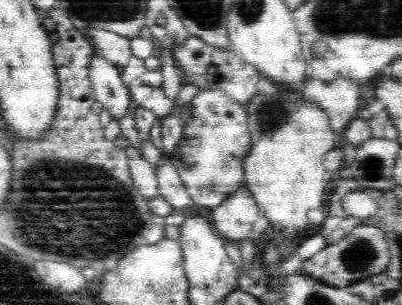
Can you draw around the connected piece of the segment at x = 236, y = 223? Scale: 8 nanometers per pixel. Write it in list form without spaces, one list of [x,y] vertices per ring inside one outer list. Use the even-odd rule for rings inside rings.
[[[240,186],[220,205],[212,208],[212,225],[226,241],[241,242],[249,238],[259,213],[252,192],[246,186]]]

